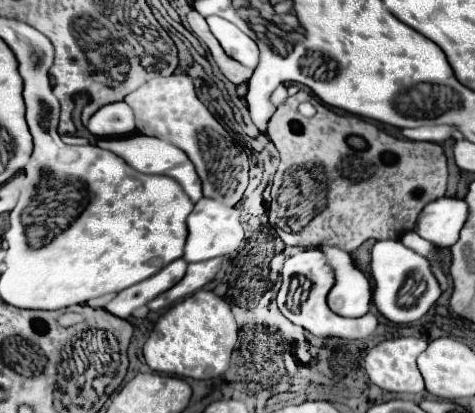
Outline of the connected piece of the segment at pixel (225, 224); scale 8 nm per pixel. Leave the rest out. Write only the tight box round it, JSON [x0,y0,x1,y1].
[183,199,245,263]

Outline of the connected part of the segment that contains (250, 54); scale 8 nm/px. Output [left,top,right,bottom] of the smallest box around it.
[207,17,259,69]

